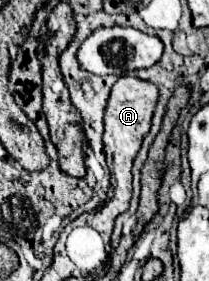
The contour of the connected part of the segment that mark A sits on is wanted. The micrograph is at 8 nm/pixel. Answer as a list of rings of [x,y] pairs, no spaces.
[[[121,76],[113,90],[111,90],[111,96],[109,96],[109,102],[107,102],[107,108],[105,108],[105,116],[103,116],[103,122],[105,122],[105,132],[103,132],[103,146],[105,146],[105,156],[107,156],[107,166],[109,166],[109,172],[111,172],[111,184],[113,184],[113,198],[107,200],[101,208],[93,210],[93,214],[83,214],[79,216],[77,220],[73,220],[69,226],[67,226],[67,234],[71,228],[77,228],[81,226],[81,222],[93,226],[97,232],[101,232],[101,238],[105,244],[109,244],[109,238],[111,238],[111,230],[113,230],[113,222],[115,218],[125,212],[129,208],[129,200],[131,200],[131,166],[133,166],[133,158],[141,146],[141,140],[143,136],[149,132],[149,126],[151,126],[151,116],[153,116],[153,110],[155,110],[155,104],[157,104],[157,98],[159,98],[159,92],[157,92],[157,86],[147,82],[147,80],[141,80],[141,78],[131,78],[131,76]]]

